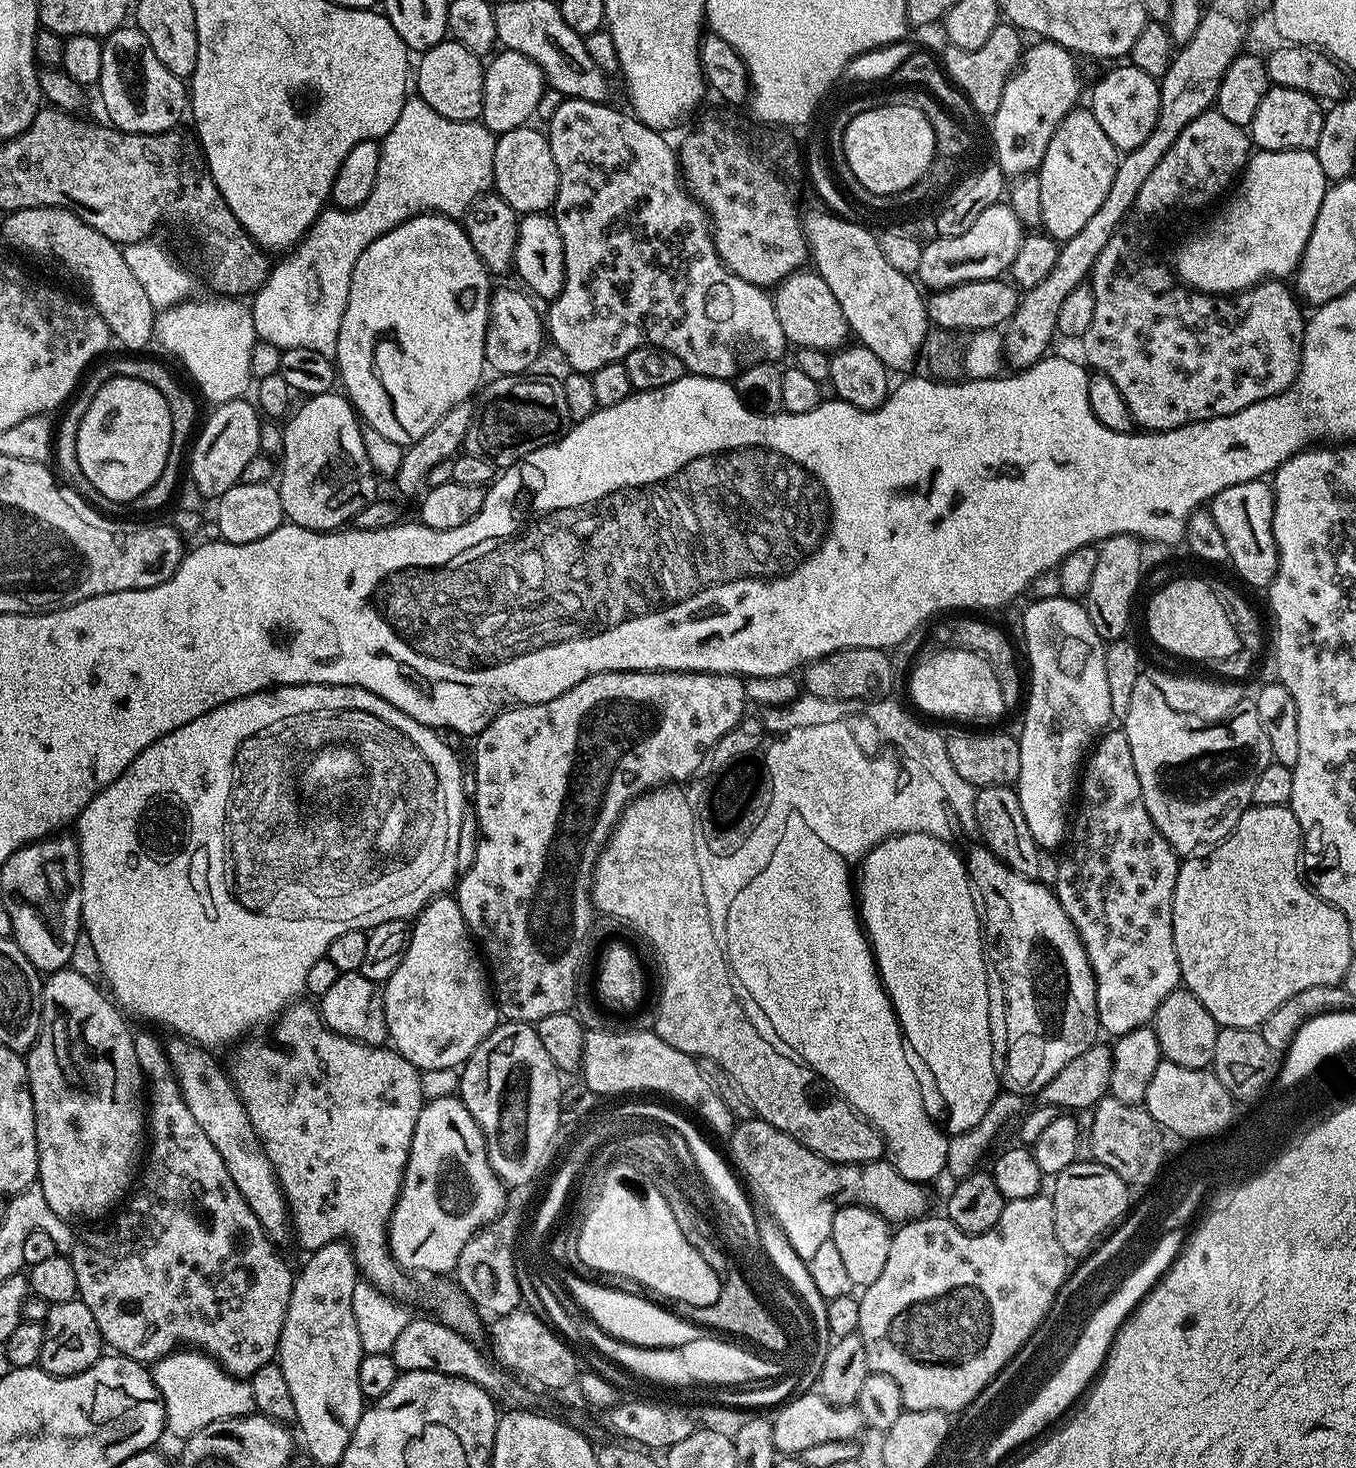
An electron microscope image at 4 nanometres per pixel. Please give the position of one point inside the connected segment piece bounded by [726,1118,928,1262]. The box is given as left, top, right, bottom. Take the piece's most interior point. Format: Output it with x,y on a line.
799,1188

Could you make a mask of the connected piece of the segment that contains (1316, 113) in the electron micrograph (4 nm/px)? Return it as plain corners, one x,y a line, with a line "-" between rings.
1283,86
1269,87
1250,125
1251,143
1266,152
1306,152
1316,149
1318,138
1322,138
1325,113
1320,104
1321,101
1311,92

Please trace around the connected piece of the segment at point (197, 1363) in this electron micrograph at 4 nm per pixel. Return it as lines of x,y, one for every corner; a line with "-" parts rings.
176,1350
161,1356
151,1369
152,1381
164,1402
166,1428
171,1432
185,1432
191,1438
203,1433
211,1424
219,1425
233,1416
249,1415
256,1408
252,1389
233,1378
210,1356
199,1350

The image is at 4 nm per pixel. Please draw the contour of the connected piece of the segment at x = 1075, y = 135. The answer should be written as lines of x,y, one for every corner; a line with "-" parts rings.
1073,107
1061,118
1038,169
1042,228
1057,242
1074,238
1074,234
1098,214
1098,206
1102,206
1106,194
1110,194
1118,163
1118,150
1110,138
1106,138
1106,130
1098,126
1091,110
1080,107

